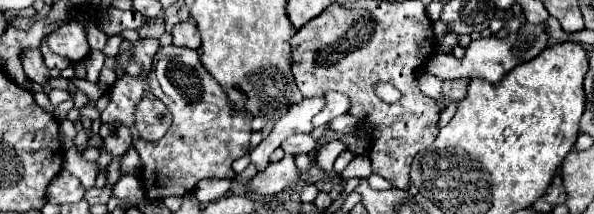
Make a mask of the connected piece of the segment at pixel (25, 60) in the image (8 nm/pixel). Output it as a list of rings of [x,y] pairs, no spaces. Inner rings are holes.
[[[24,49],[22,51],[22,67],[24,67],[24,73],[28,75],[30,81],[36,81],[40,85],[50,81],[50,75],[48,75],[50,69],[44,65],[44,59],[42,59],[40,51]]]

